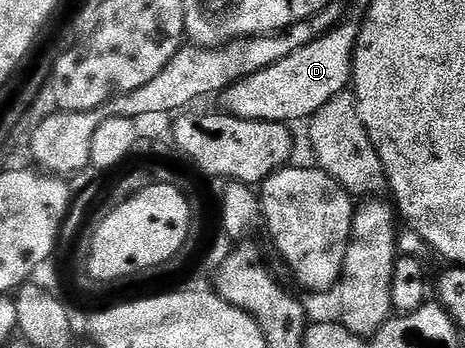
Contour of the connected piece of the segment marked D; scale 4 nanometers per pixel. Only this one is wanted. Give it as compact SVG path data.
M343 21L284 60L236 80L221 92L221 110L238 119L265 123L294 125L297 119L309 120L321 107L328 105L332 97L351 86L359 30L357 22Z

